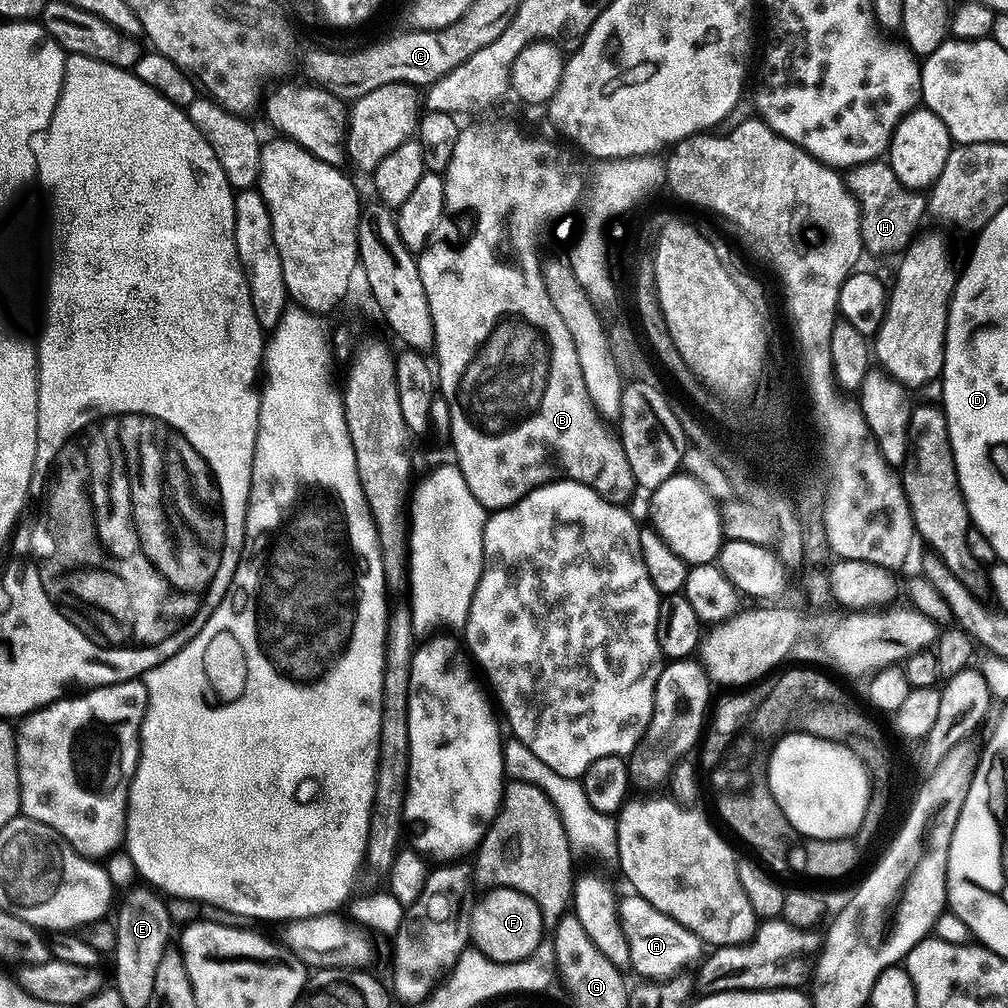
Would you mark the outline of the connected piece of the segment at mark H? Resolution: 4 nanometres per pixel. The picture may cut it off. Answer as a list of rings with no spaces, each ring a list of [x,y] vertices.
[[[883,159],[856,164],[847,169],[843,177],[848,191],[856,197],[856,203],[860,206],[860,233],[864,252],[877,252],[880,258],[903,253],[921,231],[920,219],[926,216],[925,197],[906,190],[904,183],[894,174],[892,165]]]

